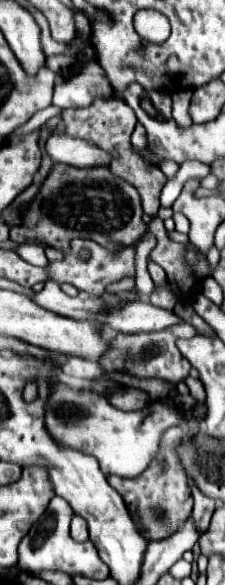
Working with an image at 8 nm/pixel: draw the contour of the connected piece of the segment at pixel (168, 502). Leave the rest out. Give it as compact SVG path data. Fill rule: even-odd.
M169 427L169 431L165 431L165 435L161 437L161 455L157 455L157 459L153 459L153 463L149 463L149 467L139 477L135 479L123 479L117 475L107 477L111 487L119 491L119 495L129 507L132 517L137 520L135 521L137 529L141 529L141 535L145 535L147 541L157 541L173 535L173 531L177 531L177 527L181 527L181 523L189 519L193 509L191 507L193 497L187 483L187 475L181 469L177 455L173 451L173 445L177 445L181 435L183 435L181 427Z

